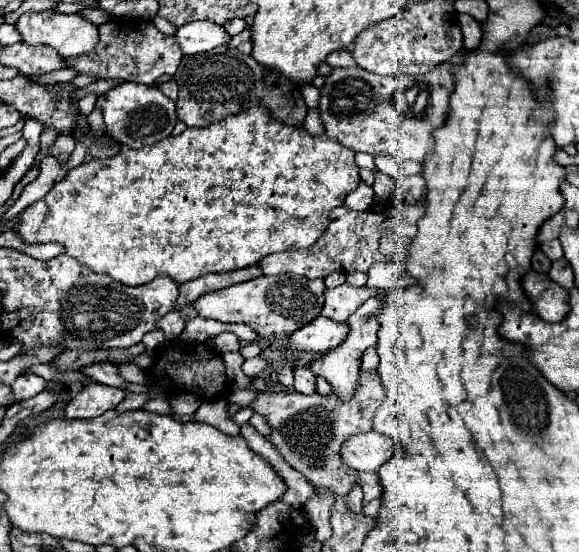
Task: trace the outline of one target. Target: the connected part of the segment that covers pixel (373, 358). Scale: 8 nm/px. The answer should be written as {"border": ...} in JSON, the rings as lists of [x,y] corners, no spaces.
{"border":[[[375,346],[373,348],[369,348],[365,354],[363,354],[363,370],[371,370],[371,372],[375,372],[377,370],[377,364],[379,364],[379,358],[377,358],[377,350],[375,350]]]}

